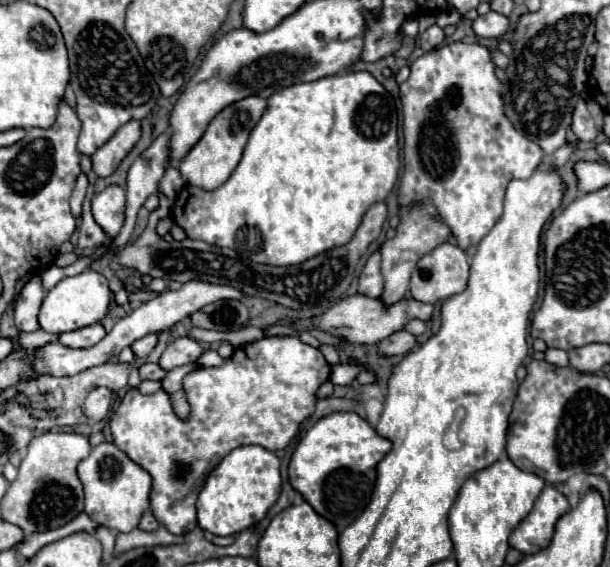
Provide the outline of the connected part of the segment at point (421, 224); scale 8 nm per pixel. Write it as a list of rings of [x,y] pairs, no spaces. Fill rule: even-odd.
[[[429,201],[423,205],[417,205],[417,207],[401,209],[401,223],[397,227],[397,235],[393,239],[385,241],[385,245],[381,247],[381,271],[383,271],[385,289],[379,299],[383,301],[383,305],[393,305],[405,297],[405,293],[409,289],[409,277],[411,277],[417,261],[425,253],[435,249],[437,245],[445,243],[447,237],[451,237],[451,231],[443,221],[439,221],[435,217],[435,207]]]

